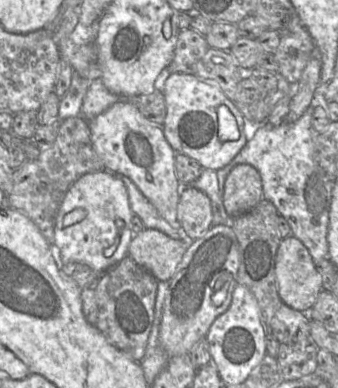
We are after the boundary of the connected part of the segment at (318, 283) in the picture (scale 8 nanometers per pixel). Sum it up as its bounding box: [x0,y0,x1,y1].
[275,235,322,313]

